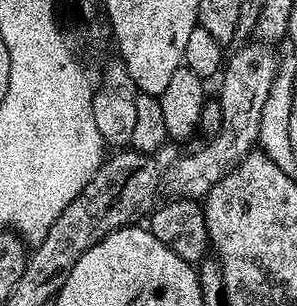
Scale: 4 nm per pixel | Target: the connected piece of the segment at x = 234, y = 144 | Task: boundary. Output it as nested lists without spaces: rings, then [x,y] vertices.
[[[251,42],[241,47],[232,57],[228,57],[228,60],[224,63],[221,77],[221,90],[217,92],[219,103],[221,104],[222,112],[222,126],[221,132],[210,139],[207,143],[204,143],[203,150],[199,150],[196,154],[188,156],[181,156],[178,161],[171,165],[169,171],[169,182],[171,178],[171,192],[169,192],[171,198],[194,198],[196,200],[206,199],[208,192],[212,190],[229,173],[247,154],[256,147],[259,139],[261,114],[263,114],[263,106],[269,92],[271,92],[271,86],[274,82],[274,78],[278,69],[278,57],[274,54],[274,50],[270,45],[260,42]]]

